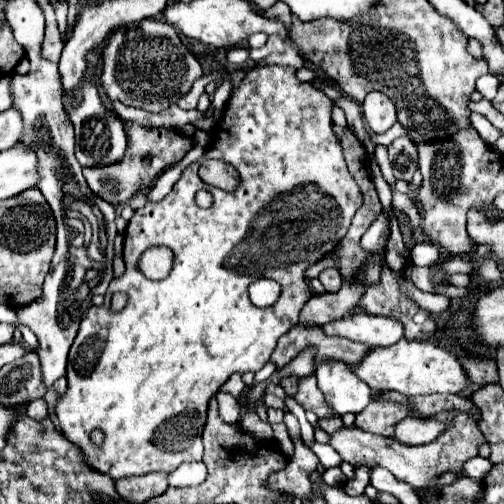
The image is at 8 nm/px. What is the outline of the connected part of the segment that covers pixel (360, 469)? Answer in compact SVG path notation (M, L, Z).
M366 464L356 466L356 470L354 470L354 478L352 478L352 480L346 480L344 486L342 486L344 492L346 492L348 496L364 494L364 488L370 484L370 472L372 472L372 468L366 466Z

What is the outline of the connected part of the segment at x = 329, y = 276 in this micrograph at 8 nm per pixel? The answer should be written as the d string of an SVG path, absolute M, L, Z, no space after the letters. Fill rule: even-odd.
M336 268L324 270L324 272L318 276L318 280L324 284L324 288L326 288L328 292L336 292L336 290L338 290L338 270L336 270Z

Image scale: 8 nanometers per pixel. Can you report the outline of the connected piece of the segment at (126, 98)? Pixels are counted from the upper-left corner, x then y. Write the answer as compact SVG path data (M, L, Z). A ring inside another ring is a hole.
M144 20L116 30L102 48L102 86L110 100L118 100L126 106L148 112L166 110L188 94L192 82L200 76L202 66L196 56L180 42L174 26L162 20Z

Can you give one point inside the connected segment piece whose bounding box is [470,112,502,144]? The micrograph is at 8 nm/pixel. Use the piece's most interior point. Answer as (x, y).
(483, 127)

